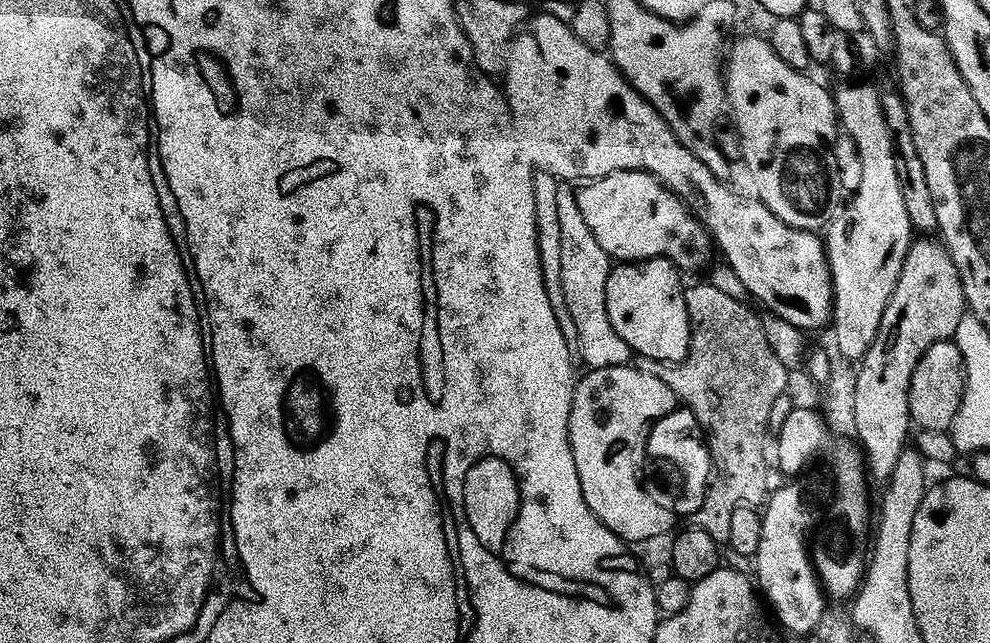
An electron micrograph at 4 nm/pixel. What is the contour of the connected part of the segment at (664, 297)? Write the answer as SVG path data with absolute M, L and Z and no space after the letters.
M668 259L620 262L609 271L606 282L606 312L615 333L635 355L671 365L684 360L691 340L687 295L676 270Z

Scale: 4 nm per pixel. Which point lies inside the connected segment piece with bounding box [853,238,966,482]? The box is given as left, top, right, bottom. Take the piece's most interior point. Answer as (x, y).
(927, 302)

